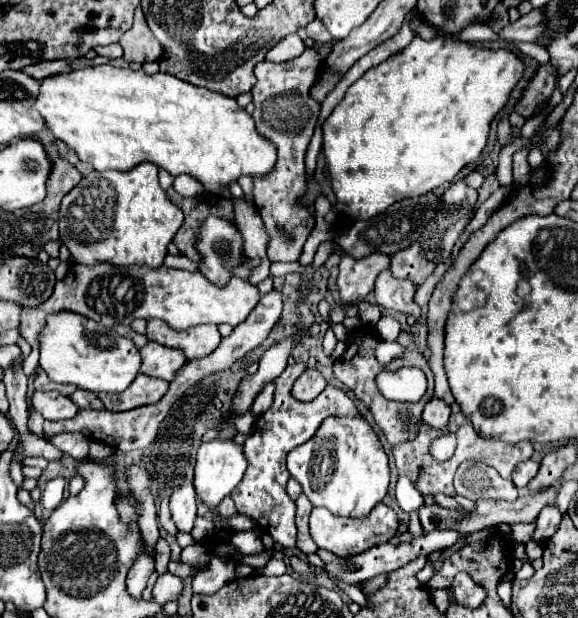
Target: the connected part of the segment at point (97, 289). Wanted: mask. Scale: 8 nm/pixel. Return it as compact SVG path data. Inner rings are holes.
M72 264L68 270L68 276L60 282L56 282L54 294L36 308L24 308L22 320L20 320L20 332L26 338L26 342L32 346L30 356L26 358L24 372L26 376L32 376L38 370L38 336L42 328L46 328L46 316L52 316L54 312L74 312L84 318L92 318L98 324L110 328L114 324L128 326L134 318L160 318L168 322L172 328L182 330L196 324L240 324L258 304L260 292L256 286L248 284L246 280L240 280L236 276L230 278L230 284L226 288L218 288L216 284L210 284L200 272L188 272L188 270L172 270L172 268L146 268L146 266L134 266L134 268L118 268L110 264L98 264L98 266L80 266Z

